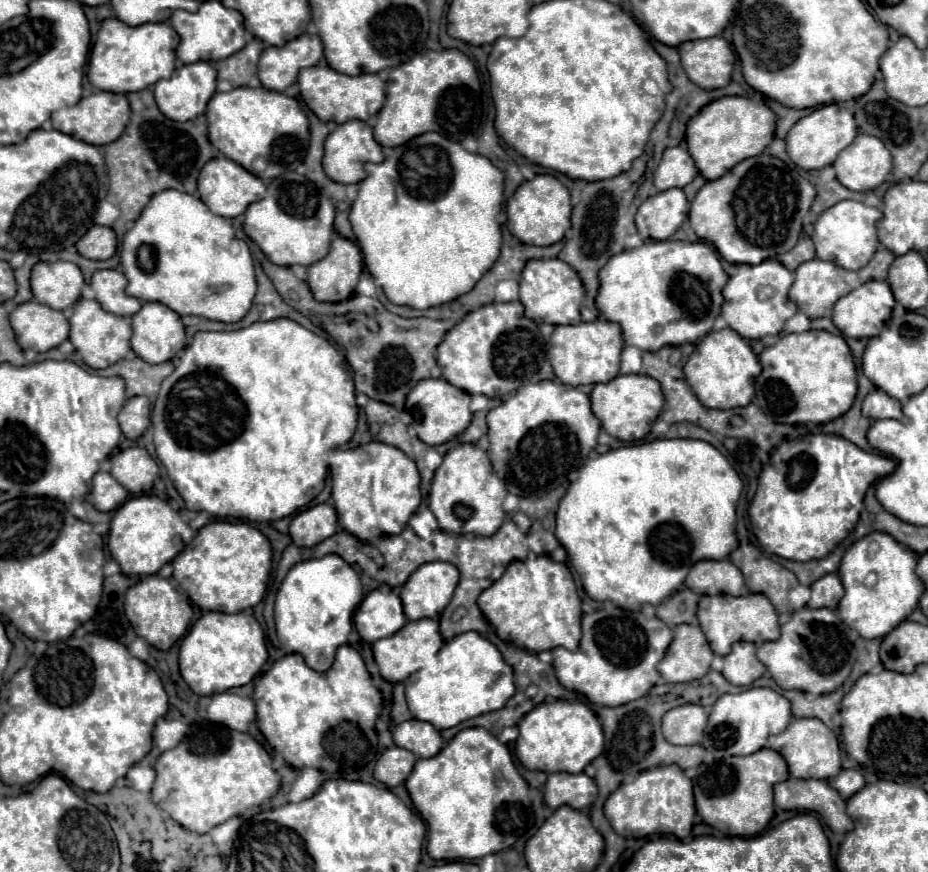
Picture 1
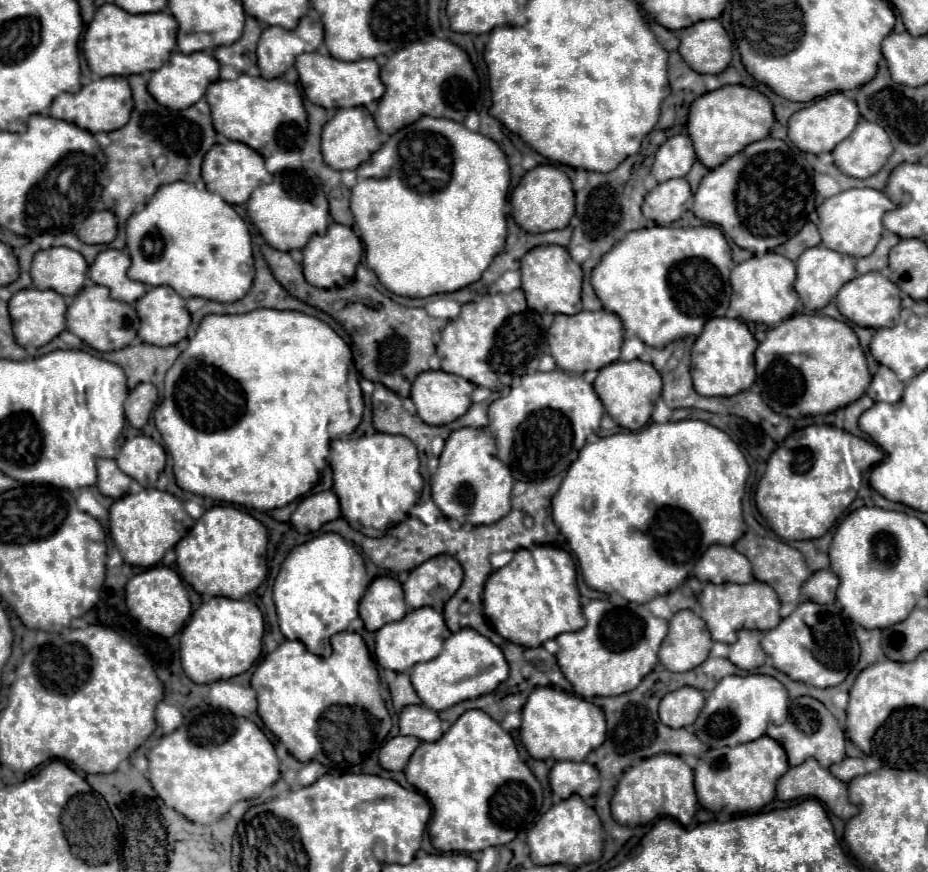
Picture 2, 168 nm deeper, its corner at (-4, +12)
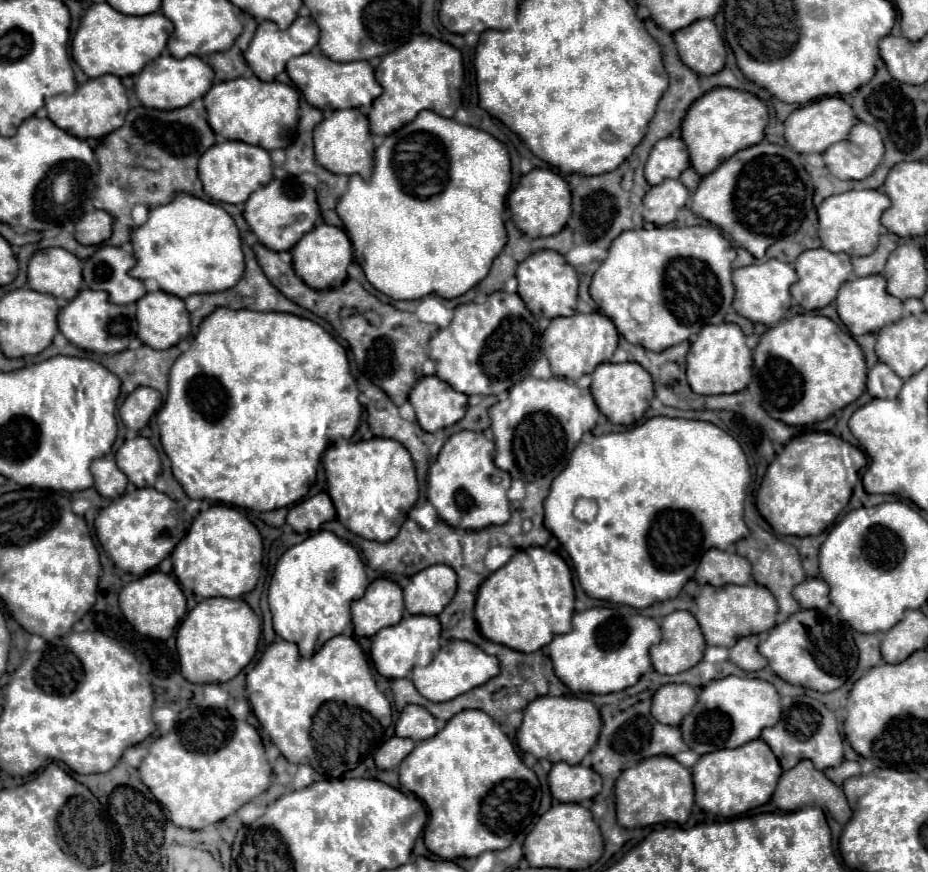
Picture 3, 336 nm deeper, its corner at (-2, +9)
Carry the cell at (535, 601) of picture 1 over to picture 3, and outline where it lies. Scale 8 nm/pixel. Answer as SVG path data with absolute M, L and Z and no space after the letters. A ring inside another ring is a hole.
M545 547L519 549L507 565L493 571L479 587L475 619L485 639L513 651L533 653L549 645L555 635L571 631L575 593L567 563Z

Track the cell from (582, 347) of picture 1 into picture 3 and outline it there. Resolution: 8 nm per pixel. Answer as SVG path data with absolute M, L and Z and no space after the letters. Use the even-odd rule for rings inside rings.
M575 313L571 317L555 317L543 333L543 351L551 363L555 377L565 377L577 381L585 373L593 373L599 363L611 361L613 351L617 349L619 333L611 319L601 313Z

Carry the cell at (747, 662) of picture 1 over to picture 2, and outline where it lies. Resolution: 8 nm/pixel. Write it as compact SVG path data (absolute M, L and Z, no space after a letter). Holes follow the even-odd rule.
M741 630L737 632L737 642L729 646L729 660L741 670L755 670L765 664L767 654L759 644L761 632L757 630Z

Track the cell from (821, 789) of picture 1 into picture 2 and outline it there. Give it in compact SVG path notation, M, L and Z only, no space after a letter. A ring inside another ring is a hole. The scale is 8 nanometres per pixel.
M805 760L801 766L793 766L777 782L779 800L817 798L829 812L841 820L853 818L859 808L849 804L847 784L837 780L827 768L821 768L817 760Z

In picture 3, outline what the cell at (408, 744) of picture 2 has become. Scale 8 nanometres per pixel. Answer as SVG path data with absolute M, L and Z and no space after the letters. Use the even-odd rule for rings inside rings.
M391 737L375 753L375 765L379 769L395 769L413 751L413 747L415 747L415 743L411 739Z

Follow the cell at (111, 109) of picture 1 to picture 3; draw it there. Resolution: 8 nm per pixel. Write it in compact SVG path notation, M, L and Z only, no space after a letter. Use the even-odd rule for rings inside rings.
M101 75L97 79L85 81L71 95L55 95L47 99L45 109L49 113L49 119L69 135L75 135L79 139L89 139L89 137L101 139L123 125L125 115L129 111L129 103L121 79L115 75Z

